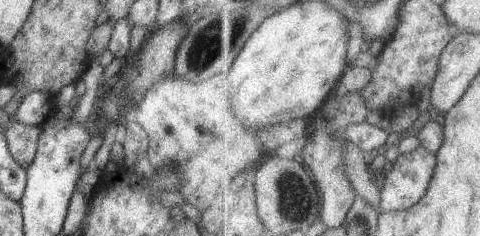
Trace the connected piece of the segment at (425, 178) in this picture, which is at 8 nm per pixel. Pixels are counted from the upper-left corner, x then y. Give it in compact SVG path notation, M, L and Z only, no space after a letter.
M426 146L401 154L385 178L381 212L409 210L423 200L437 167L438 153Z

